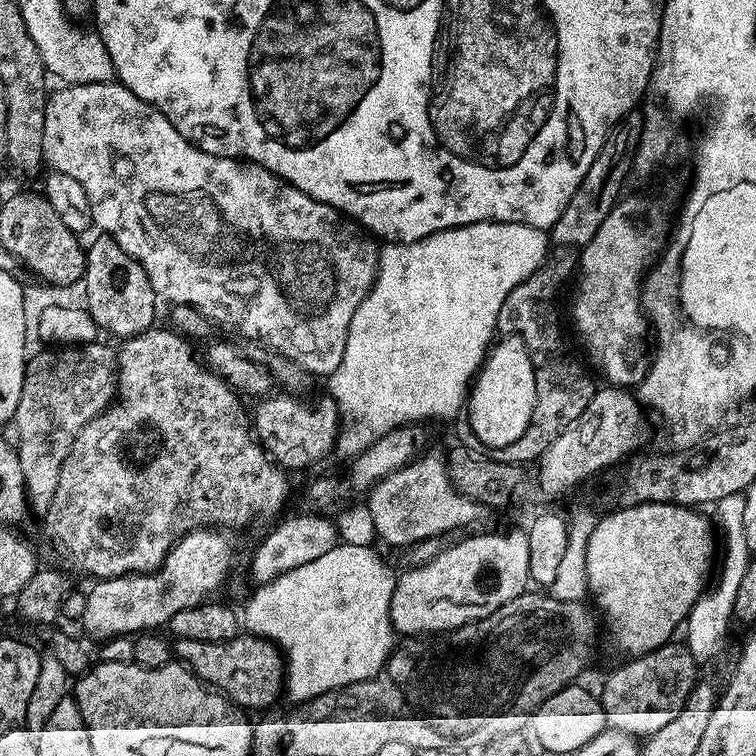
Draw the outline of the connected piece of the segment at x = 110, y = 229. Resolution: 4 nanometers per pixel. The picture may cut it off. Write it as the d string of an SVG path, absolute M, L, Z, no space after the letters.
M113 82L111 84L73 84L71 86L60 86L60 89L49 95L48 105L46 106L46 126L42 126L42 150L44 151L45 165L53 172L61 172L62 174L70 174L70 178L75 178L77 182L82 182L82 190L86 190L86 198L90 198L90 206L92 207L92 223L105 236L112 236L114 242L118 242L118 246L122 246L122 250L126 250L126 254L130 254L138 263L146 270L146 274L150 278L150 286L154 286L157 297L161 301L169 300L169 305L188 304L192 308L196 308L204 316L205 320L216 324L232 324L232 328L236 332L241 332L244 336L249 336L252 340L261 340L264 344L269 344L275 355L283 356L285 360L292 360L303 368L305 372L313 377L324 376L331 377L334 370L338 370L338 362L342 362L342 354L346 350L346 334L350 326L350 318L354 318L354 310L358 310L358 306L366 298L366 294L372 289L372 283L376 281L376 267L380 261L380 253L378 244L375 239L355 220L349 220L344 213L338 211L337 208L331 208L329 204L318 202L314 198L310 198L310 194L306 194L302 190L298 190L293 184L287 184L280 177L274 175L268 168L258 166L249 160L241 160L234 156L215 156L209 152L203 152L201 148L196 148L186 138L182 138L182 134L178 134L178 130L174 130L174 126L164 117L152 104L146 103L142 98L138 98L138 94L134 94L126 85Z

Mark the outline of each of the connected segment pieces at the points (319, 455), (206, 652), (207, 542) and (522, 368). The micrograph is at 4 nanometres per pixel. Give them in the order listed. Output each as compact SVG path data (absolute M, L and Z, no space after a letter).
M280 394L261 399L256 408L256 417L251 417L255 439L275 463L285 470L308 468L319 460L333 455L336 436L340 433L340 410L331 395L324 394L317 404L307 404L296 394Z
M237 634L234 638L230 638L226 642L198 642L198 638L182 638L176 640L174 644L174 656L179 663L183 664L185 668L189 668L199 680L204 681L205 684L211 686L215 691L225 695L237 708L241 710L249 710L248 708L264 708L260 710L268 710L272 703L275 702L286 688L286 661L277 645L273 644L271 640L263 640L261 636L254 636L251 634Z
M196 528L193 532L188 532L170 551L166 554L166 558L156 568L155 572L131 572L128 576L115 576L109 580L97 579L96 584L92 589L87 589L86 592L86 610L79 618L79 623L84 624L84 628L89 632L90 635L96 639L96 642L103 642L106 640L112 640L116 636L126 636L129 638L135 637L141 632L149 630L160 630L163 629L169 622L170 618L174 618L174 614L178 614L178 610L186 610L192 608L196 604L203 604L209 599L208 596L224 579L228 576L228 571L232 568L232 540L227 531L218 528Z
M504 336L499 340L485 357L466 404L470 428L480 446L488 450L502 449L520 439L537 405L536 371L525 343L520 336Z

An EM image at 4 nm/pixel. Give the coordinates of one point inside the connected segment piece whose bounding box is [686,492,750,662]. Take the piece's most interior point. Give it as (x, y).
(709, 619)

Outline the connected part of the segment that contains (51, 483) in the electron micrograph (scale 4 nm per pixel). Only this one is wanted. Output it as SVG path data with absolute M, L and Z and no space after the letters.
M103 342L81 344L79 346L60 346L55 350L44 350L37 356L29 355L24 365L22 378L22 398L18 402L18 410L14 417L14 425L20 431L19 443L15 445L16 456L20 459L22 470L26 473L28 498L33 509L40 514L47 513L50 502L54 498L54 490L58 490L58 474L62 470L62 462L70 454L78 434L92 421L102 414L113 403L116 395L116 357Z

